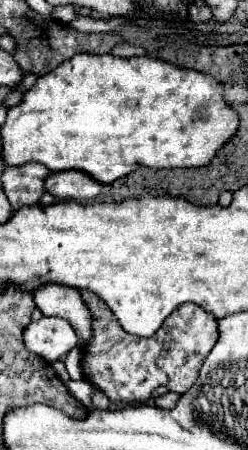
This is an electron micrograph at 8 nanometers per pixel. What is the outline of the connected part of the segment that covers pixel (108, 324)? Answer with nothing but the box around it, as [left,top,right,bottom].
[81,292,219,404]

